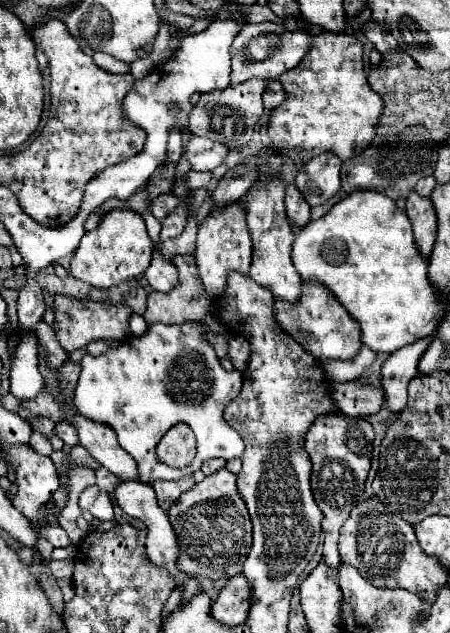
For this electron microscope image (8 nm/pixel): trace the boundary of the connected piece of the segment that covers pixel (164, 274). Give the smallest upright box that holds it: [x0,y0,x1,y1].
[145,253,177,293]

